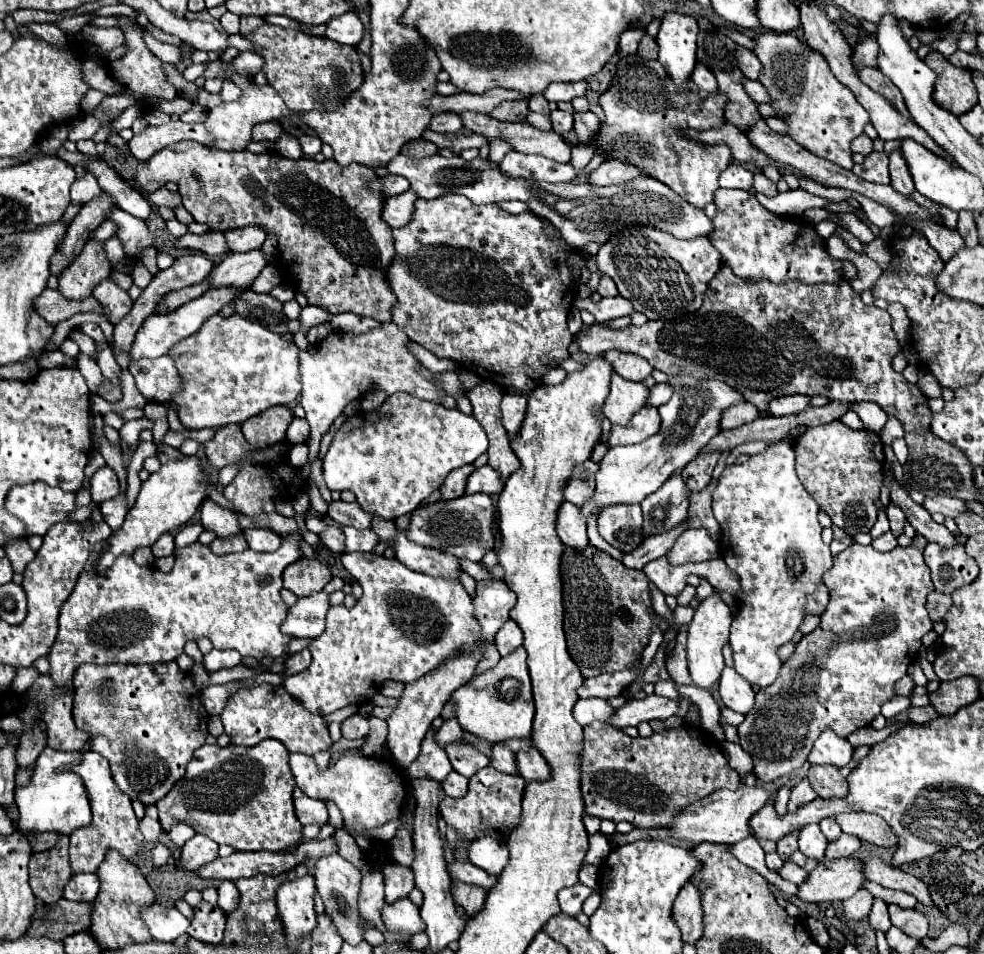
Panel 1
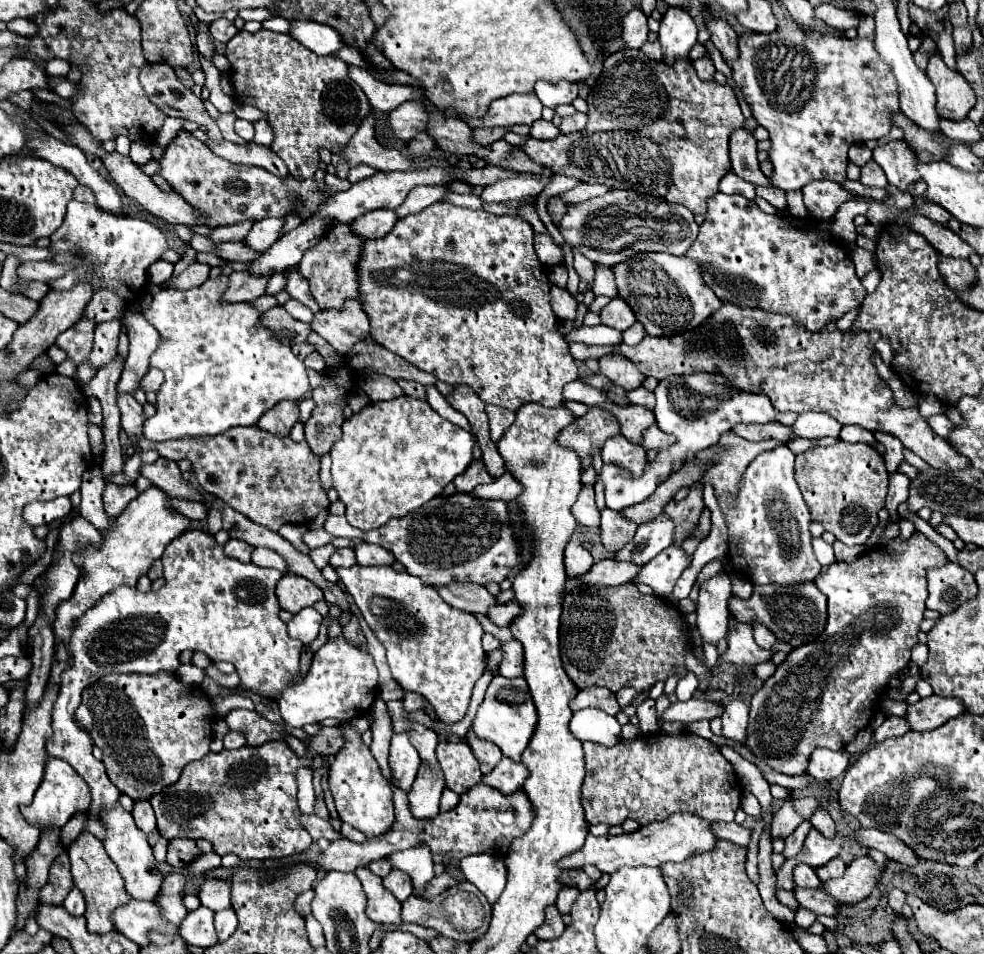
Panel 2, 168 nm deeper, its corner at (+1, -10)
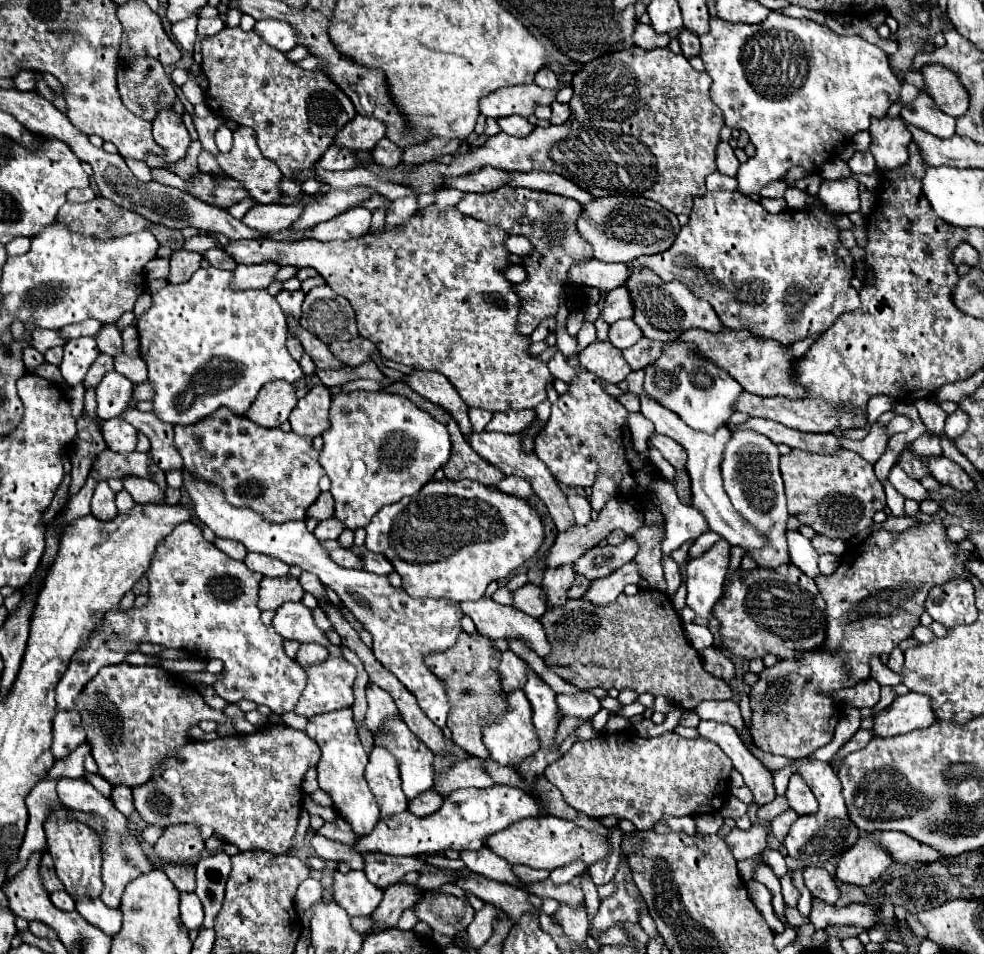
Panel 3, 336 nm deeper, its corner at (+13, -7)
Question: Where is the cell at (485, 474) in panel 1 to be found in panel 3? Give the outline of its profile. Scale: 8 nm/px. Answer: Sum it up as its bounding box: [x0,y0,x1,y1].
[495,476,533,498]

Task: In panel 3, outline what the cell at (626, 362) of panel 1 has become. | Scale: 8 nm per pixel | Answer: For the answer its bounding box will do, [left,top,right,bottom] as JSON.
[579,342,631,384]

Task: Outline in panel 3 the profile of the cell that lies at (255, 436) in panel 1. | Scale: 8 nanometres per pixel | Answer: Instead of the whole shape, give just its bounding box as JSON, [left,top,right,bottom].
[247,382,295,428]

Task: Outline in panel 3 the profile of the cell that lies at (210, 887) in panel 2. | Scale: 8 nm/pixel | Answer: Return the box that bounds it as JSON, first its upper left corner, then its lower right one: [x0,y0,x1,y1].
[197,852,231,928]

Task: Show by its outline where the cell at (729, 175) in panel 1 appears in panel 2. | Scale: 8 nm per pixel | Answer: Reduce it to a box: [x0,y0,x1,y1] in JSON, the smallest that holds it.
[719,173,755,199]

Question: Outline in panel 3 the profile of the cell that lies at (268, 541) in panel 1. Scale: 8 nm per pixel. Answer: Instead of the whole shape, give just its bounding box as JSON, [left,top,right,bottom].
[243,552,289,576]

